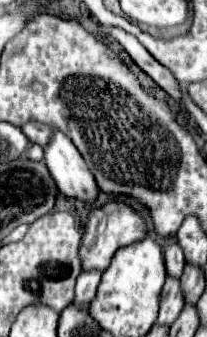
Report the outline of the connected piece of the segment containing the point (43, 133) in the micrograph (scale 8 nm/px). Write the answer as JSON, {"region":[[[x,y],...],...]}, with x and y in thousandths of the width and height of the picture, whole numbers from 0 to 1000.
{"region":[[[126,365],[106,389],[155,424],[184,424],[203,436],[222,436],[232,418],[251,412],[251,377],[203,371],[203,365]]]}

